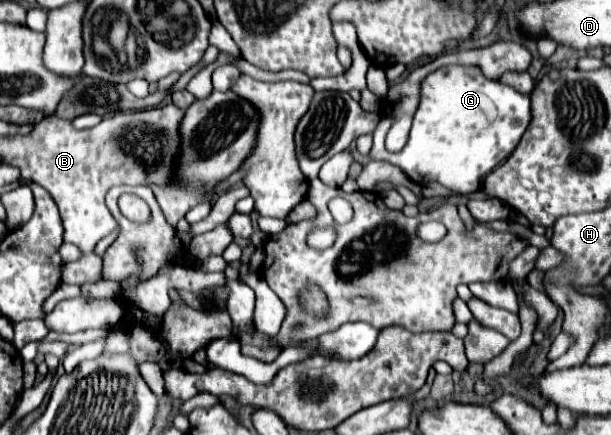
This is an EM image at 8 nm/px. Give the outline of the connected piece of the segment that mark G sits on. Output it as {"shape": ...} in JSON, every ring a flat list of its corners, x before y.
{"shape":[[441,67,423,81,419,107,407,145,399,153,385,151,385,135,393,121,381,119,373,131,371,159,397,165,417,185,439,181,447,189,469,195,481,189,487,173,503,163,531,121,531,99,509,85,487,79,477,67]]}

